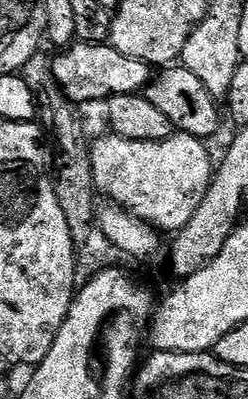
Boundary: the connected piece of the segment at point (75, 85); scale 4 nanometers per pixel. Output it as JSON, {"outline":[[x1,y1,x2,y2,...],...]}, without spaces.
{"outline":[[76,41,52,58,51,68,53,77,65,97,76,105,99,102,102,104,114,95,140,94,153,78,153,68,150,63,137,61,137,57,125,57,107,43]]}

